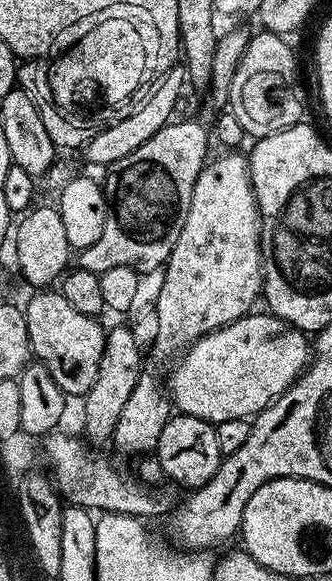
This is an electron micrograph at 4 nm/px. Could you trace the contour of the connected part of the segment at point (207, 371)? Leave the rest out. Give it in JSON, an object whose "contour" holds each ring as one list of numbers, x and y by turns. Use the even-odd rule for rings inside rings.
{"contour":[[262,313,246,314,187,347,182,357,174,363,176,366,171,374,171,382,169,378,169,398,178,413,192,414,212,424,238,418,250,419,261,413,270,402,276,402,300,378,313,353,308,335,275,314]]}

